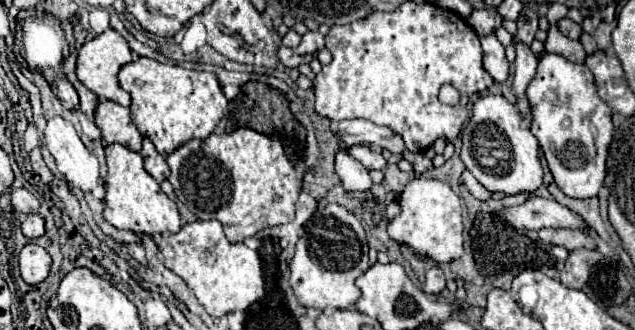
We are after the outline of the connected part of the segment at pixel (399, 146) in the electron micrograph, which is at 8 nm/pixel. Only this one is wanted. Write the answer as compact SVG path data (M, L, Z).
M342 120L338 122L338 134L346 142L346 146L356 144L374 144L390 150L392 154L400 154L404 150L404 142L390 128L376 126L368 120Z

